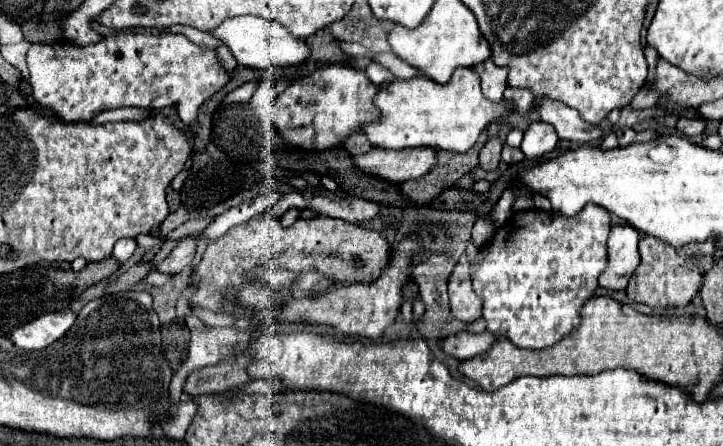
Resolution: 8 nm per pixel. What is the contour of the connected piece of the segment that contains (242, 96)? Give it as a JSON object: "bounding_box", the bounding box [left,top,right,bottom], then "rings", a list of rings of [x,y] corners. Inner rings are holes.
{"bounding_box":[223,83,255,105],"rings":[[[245,83],[245,85],[233,89],[231,93],[227,93],[225,99],[223,99],[223,105],[229,105],[229,103],[245,103],[245,101],[251,99],[253,91],[255,91],[255,83]]]}

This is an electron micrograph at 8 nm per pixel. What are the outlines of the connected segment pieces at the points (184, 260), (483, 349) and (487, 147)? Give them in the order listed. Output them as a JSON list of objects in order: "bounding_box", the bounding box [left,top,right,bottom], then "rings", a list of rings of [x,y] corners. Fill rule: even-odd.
[{"bounding_box":[157,235,197,273],"rings":[[[187,235],[183,239],[179,239],[175,249],[169,253],[167,259],[161,261],[157,271],[161,271],[161,273],[179,273],[179,271],[183,271],[185,267],[191,265],[195,253],[197,253],[197,239]]]},{"bounding_box":[443,331,497,361],"rings":[[[461,331],[457,335],[449,335],[443,341],[443,351],[465,361],[465,359],[473,359],[477,355],[487,353],[495,341],[497,341],[497,337],[493,337],[489,331],[483,331],[483,333]]]},{"bounding_box":[479,139,501,171],"rings":[[[489,139],[485,145],[483,145],[483,149],[481,149],[481,153],[479,153],[479,165],[481,165],[481,169],[483,171],[493,171],[493,169],[497,169],[497,165],[499,165],[499,161],[501,161],[501,139]]]}]

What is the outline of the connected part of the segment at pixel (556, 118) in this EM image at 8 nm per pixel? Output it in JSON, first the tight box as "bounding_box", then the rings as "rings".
{"bounding_box":[535,99,601,145],"rings":[[[539,99],[539,105],[535,105],[535,111],[539,113],[539,119],[545,123],[551,123],[559,135],[559,139],[589,145],[589,141],[597,141],[601,137],[601,129],[595,125],[585,123],[579,113],[565,103],[557,103],[555,99]]]}

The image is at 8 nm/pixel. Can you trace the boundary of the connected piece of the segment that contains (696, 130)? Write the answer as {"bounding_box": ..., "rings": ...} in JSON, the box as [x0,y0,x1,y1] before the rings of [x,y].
{"bounding_box":[677,117,707,137],"rings":[[[683,117],[679,119],[677,123],[677,129],[687,135],[687,137],[693,137],[693,135],[703,135],[705,129],[707,129],[707,121],[703,121],[703,117]]]}

